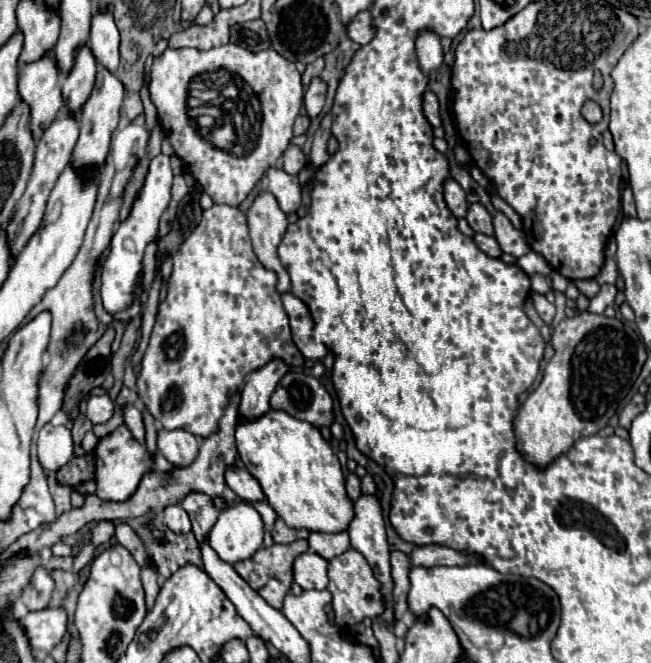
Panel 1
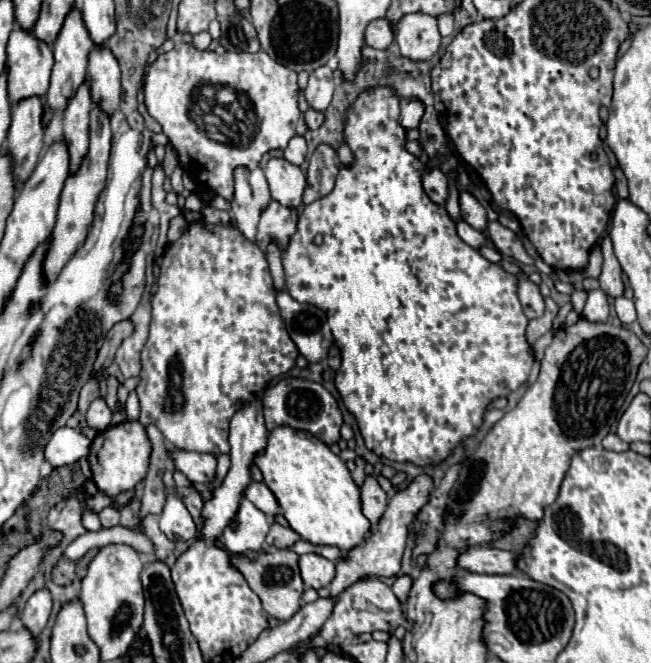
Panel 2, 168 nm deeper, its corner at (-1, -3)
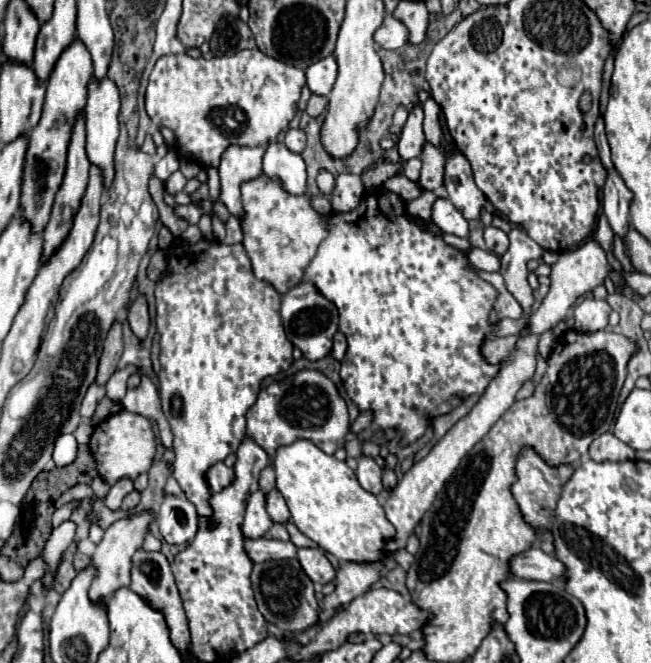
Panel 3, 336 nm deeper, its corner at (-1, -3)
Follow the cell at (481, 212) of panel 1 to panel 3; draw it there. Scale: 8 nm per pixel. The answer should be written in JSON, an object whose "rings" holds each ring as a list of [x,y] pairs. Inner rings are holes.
{"rings":[[[452,150],[452,156],[446,158],[444,186],[448,200],[462,212],[466,220],[480,220],[480,210],[486,202],[486,196],[474,184],[470,162],[458,150]]]}

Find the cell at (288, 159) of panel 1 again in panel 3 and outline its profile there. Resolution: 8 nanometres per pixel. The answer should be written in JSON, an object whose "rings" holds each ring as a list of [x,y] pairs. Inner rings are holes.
{"rings":[[[300,128],[298,130],[288,130],[286,138],[284,138],[284,144],[286,144],[286,148],[290,152],[300,154],[306,148],[306,134],[304,134],[304,130],[300,130]]]}

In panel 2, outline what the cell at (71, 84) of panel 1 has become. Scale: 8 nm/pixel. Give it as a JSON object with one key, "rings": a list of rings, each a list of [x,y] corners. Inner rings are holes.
{"rings":[[[82,84],[74,98],[70,98],[68,108],[64,112],[64,142],[70,152],[70,172],[74,172],[74,168],[82,164],[82,156],[86,156],[90,108],[92,108],[90,90],[86,84]]]}

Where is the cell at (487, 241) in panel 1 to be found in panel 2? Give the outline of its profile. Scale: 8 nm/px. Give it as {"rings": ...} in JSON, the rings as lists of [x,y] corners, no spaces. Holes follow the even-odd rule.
{"rings":[[[458,220],[456,222],[456,230],[458,230],[458,236],[472,248],[480,248],[484,246],[484,234],[474,230],[470,224],[466,224],[464,220]]]}

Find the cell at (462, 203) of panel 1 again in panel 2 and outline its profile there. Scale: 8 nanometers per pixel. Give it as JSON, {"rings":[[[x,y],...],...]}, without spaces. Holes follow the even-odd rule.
{"rings":[[[438,168],[422,176],[422,188],[430,196],[430,200],[436,204],[444,204],[444,200],[448,198],[448,178]]]}

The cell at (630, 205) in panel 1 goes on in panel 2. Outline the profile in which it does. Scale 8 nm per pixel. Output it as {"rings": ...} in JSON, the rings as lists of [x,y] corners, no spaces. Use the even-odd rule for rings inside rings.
{"rings":[[[614,168],[614,176],[616,176],[616,192],[620,198],[628,198],[628,182],[626,176],[620,168]]]}

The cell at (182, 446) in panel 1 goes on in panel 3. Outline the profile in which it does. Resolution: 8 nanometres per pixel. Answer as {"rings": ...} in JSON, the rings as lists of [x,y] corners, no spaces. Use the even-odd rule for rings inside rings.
{"rings":[[[216,462],[208,468],[206,482],[212,492],[220,492],[222,488],[226,488],[226,484],[230,484],[230,476],[234,476],[232,468],[228,468],[224,462]]]}

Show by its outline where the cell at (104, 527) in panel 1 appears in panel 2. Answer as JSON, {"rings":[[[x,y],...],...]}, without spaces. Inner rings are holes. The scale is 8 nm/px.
{"rings":[[[106,506],[102,512],[100,512],[100,522],[104,528],[110,528],[110,526],[116,526],[120,522],[120,510],[116,506]]]}

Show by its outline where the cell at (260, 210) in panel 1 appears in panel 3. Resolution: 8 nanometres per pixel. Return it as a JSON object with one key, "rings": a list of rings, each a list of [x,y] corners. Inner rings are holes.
{"rings":[[[228,148],[222,154],[222,162],[218,166],[222,194],[220,200],[226,204],[232,216],[238,220],[244,218],[242,208],[242,184],[256,180],[262,176],[262,156],[264,148]]]}

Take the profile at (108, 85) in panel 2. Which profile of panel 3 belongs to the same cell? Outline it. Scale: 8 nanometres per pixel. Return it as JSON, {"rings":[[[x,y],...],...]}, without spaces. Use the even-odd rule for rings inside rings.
{"rings":[[[104,76],[94,78],[88,84],[88,104],[84,108],[86,118],[86,154],[92,160],[92,164],[102,164],[102,170],[106,172],[106,184],[104,188],[110,188],[110,180],[114,178],[114,146],[118,140],[118,112],[120,112],[120,94],[116,84]]]}

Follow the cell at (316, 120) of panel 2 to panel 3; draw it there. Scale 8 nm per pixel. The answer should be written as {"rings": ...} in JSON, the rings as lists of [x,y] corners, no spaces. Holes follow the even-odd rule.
{"rings":[[[310,96],[310,100],[308,100],[308,108],[306,108],[306,112],[308,112],[308,116],[310,118],[316,118],[316,116],[320,116],[322,112],[324,112],[324,108],[328,106],[328,98],[326,96]]]}

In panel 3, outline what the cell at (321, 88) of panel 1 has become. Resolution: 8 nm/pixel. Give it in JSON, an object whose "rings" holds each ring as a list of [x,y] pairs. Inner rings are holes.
{"rings":[[[328,56],[326,60],[318,60],[306,70],[306,82],[312,94],[328,96],[336,80],[336,60],[334,56]]]}

